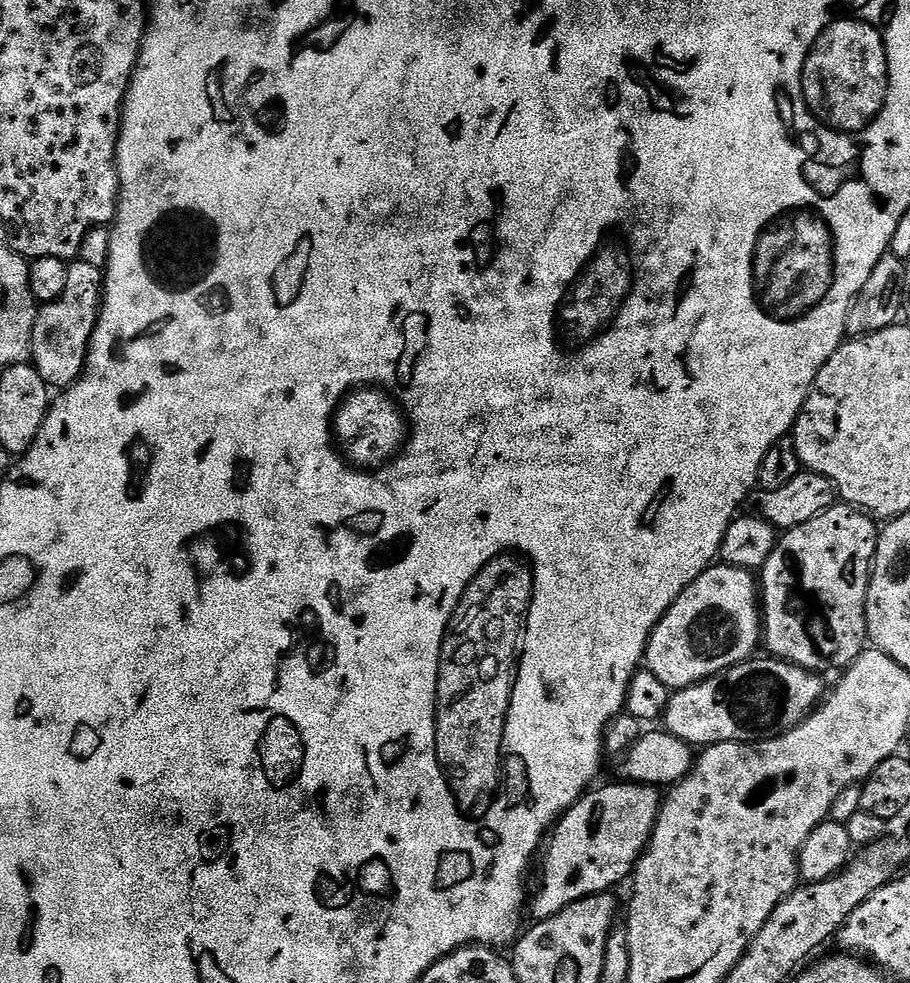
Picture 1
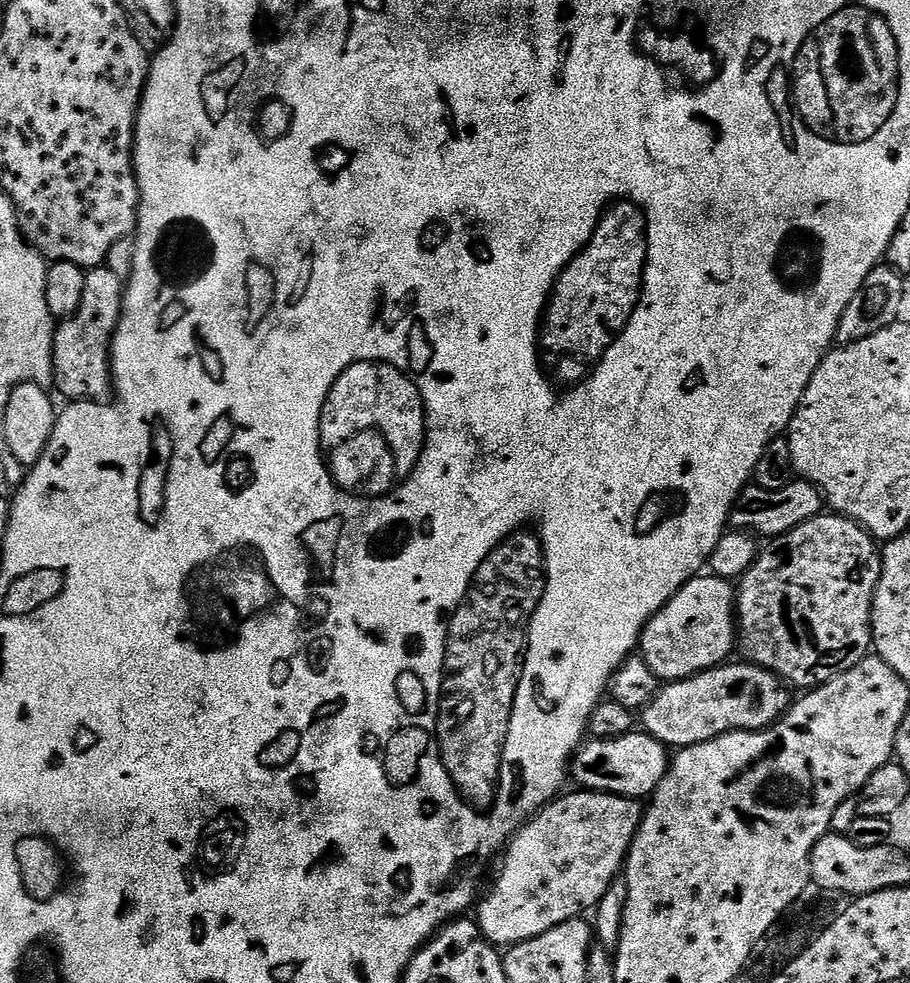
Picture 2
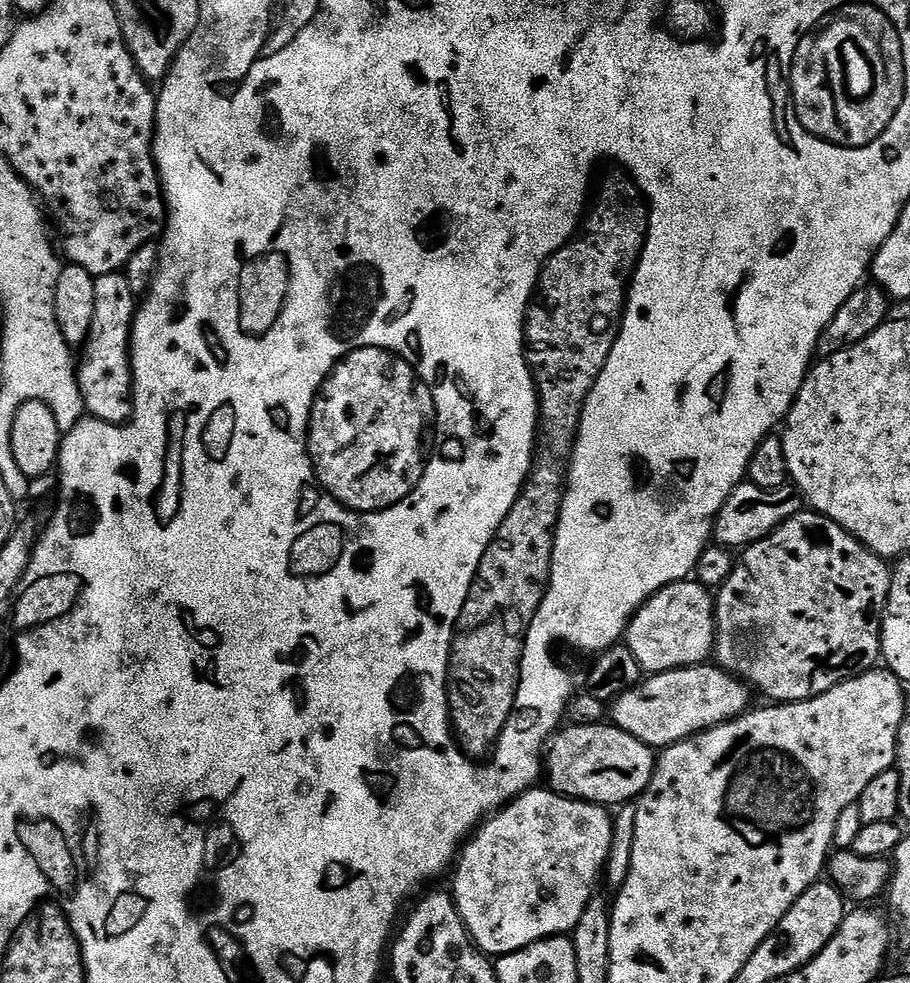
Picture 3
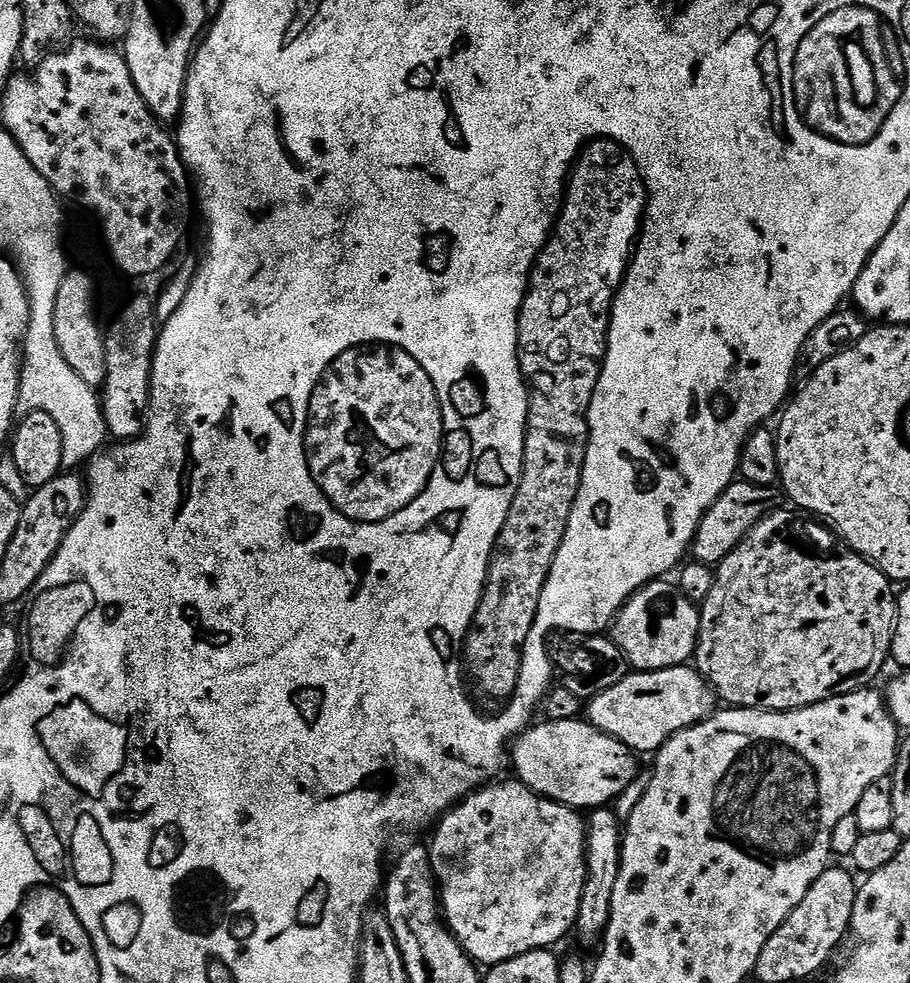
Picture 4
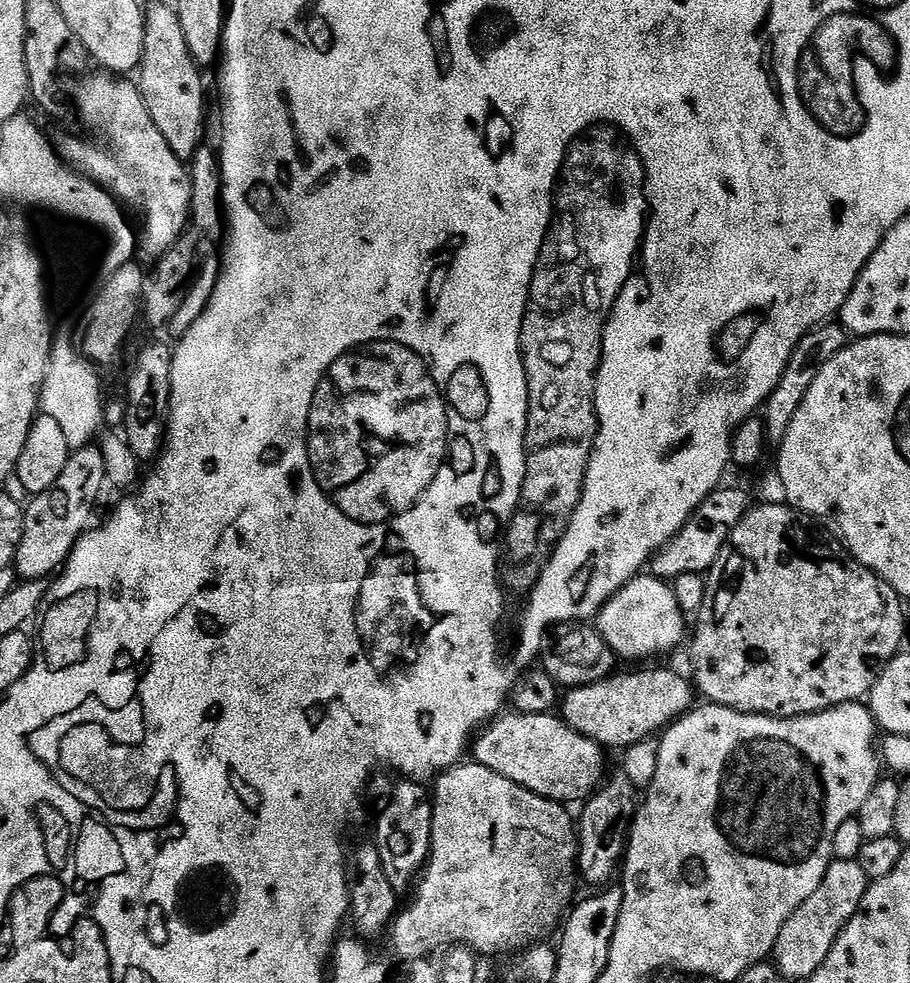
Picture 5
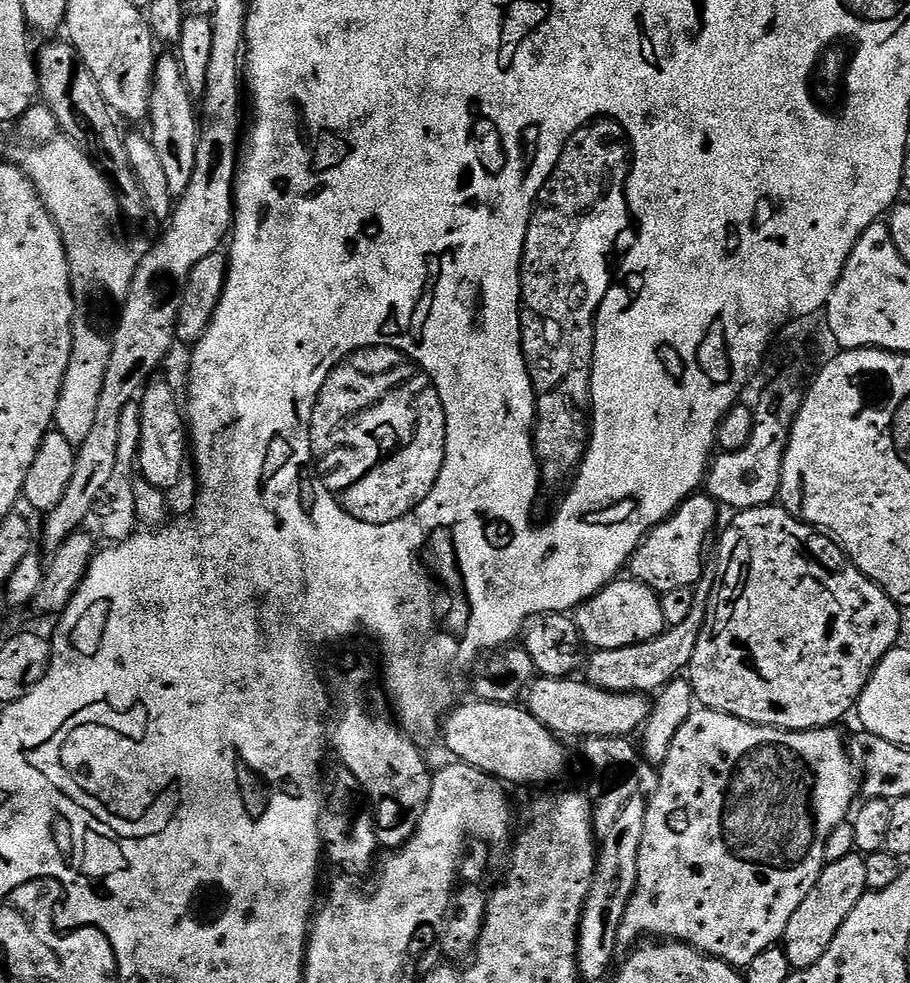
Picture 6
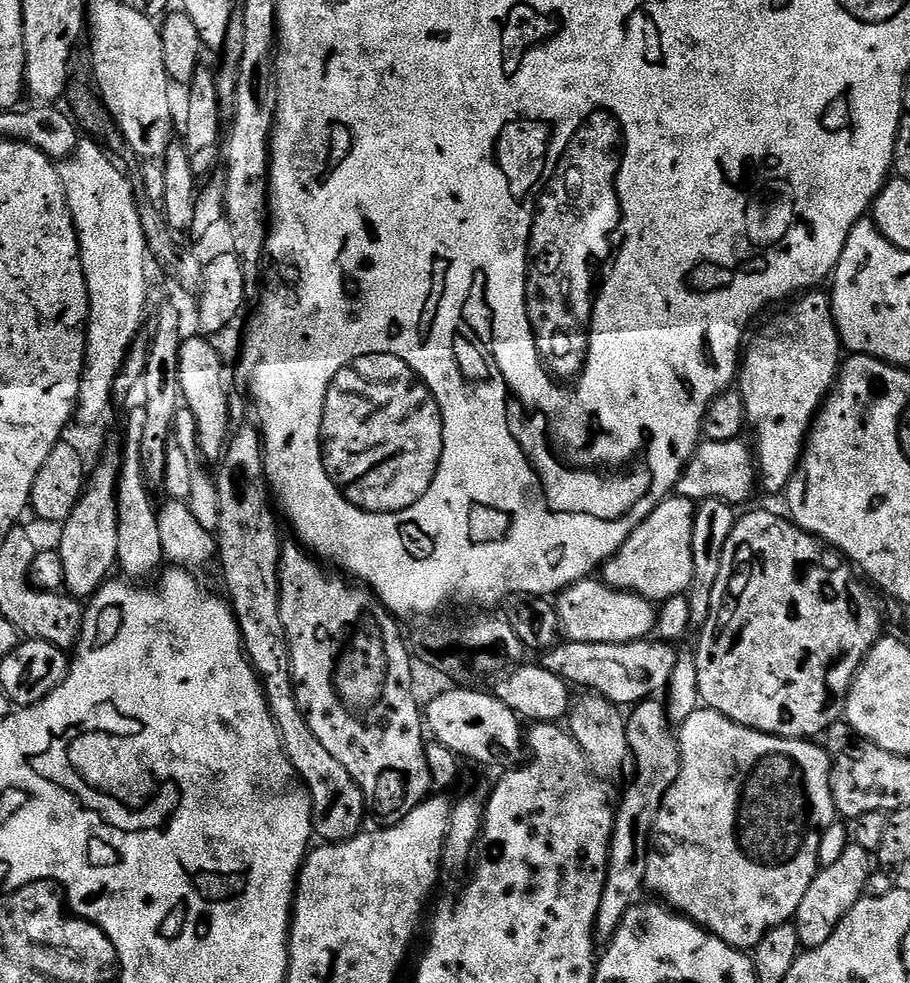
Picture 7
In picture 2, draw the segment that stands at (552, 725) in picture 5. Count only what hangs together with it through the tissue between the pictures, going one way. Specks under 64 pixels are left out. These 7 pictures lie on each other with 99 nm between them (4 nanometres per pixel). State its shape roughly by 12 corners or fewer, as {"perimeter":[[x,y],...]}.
{"perimeter":[[643,730],[581,743],[581,789],[648,798],[670,752]]}

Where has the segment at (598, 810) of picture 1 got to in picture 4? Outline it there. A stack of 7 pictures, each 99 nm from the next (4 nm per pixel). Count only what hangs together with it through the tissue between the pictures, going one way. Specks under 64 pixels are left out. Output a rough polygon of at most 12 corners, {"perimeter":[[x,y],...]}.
{"perimeter":[[519,782],[435,825],[444,923],[480,966],[576,926],[586,820]]}

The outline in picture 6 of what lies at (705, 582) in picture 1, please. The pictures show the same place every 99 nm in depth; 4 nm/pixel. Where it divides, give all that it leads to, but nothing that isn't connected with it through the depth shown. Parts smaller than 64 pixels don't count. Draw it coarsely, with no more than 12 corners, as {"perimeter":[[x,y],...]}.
{"perimeter":[[617,578],[575,609],[592,650],[653,640],[658,593]]}

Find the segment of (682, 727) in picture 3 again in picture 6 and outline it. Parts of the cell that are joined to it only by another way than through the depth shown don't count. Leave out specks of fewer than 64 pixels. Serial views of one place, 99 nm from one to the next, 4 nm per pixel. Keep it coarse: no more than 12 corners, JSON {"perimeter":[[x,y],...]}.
{"perimeter":[[584,678],[537,679],[526,707],[568,736],[631,737],[650,700]]}

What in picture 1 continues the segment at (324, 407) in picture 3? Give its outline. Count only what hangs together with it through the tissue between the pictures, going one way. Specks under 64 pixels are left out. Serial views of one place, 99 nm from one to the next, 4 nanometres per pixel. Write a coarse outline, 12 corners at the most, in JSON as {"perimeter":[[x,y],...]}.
{"perimeter":[[375,386],[336,409],[349,464],[383,468],[406,443],[406,417]]}

